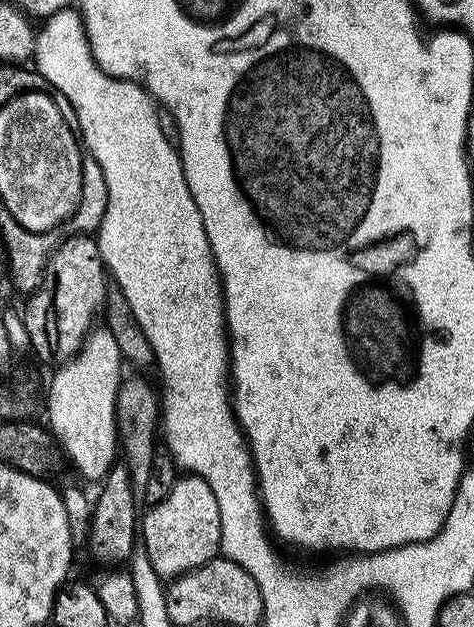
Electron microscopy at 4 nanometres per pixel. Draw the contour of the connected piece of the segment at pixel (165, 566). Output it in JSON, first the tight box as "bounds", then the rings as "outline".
{"bounds":[141,473,221,581],"outline":[[[187,473],[184,476],[141,519],[141,547],[147,550],[152,569],[163,581],[178,579],[220,554],[221,509],[217,509],[217,497],[213,497],[213,489],[209,489],[209,485],[199,475]]]}

